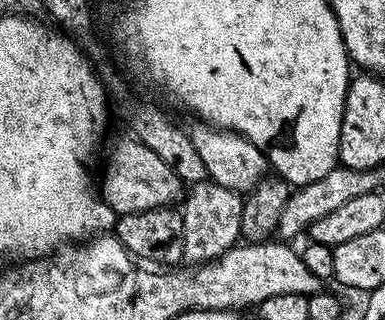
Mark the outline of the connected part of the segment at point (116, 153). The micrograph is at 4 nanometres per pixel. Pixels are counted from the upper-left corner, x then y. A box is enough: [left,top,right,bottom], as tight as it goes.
[100,135,184,215]

